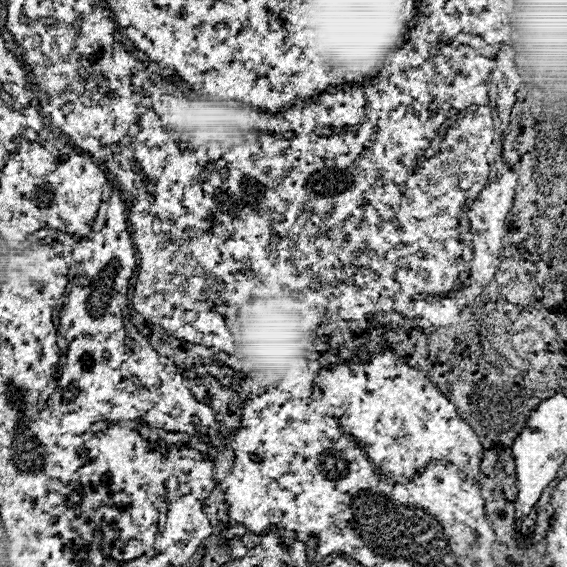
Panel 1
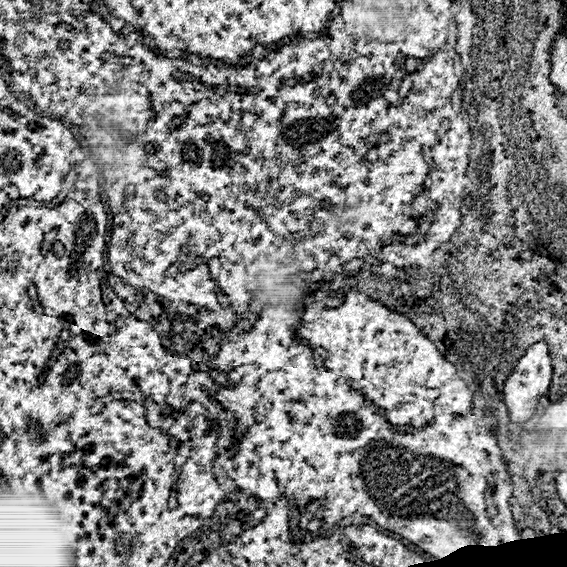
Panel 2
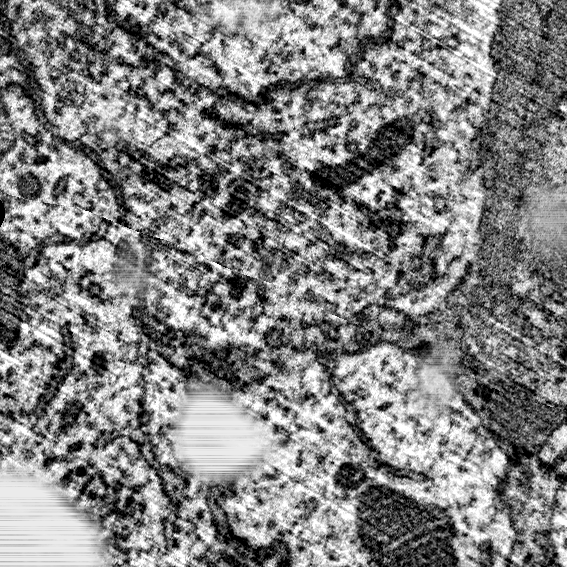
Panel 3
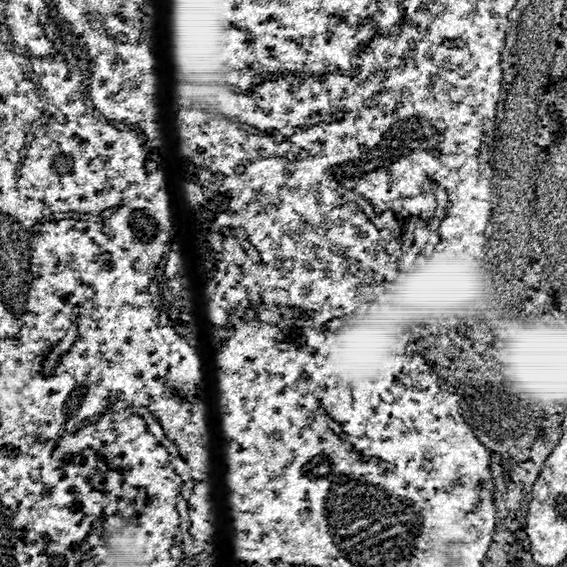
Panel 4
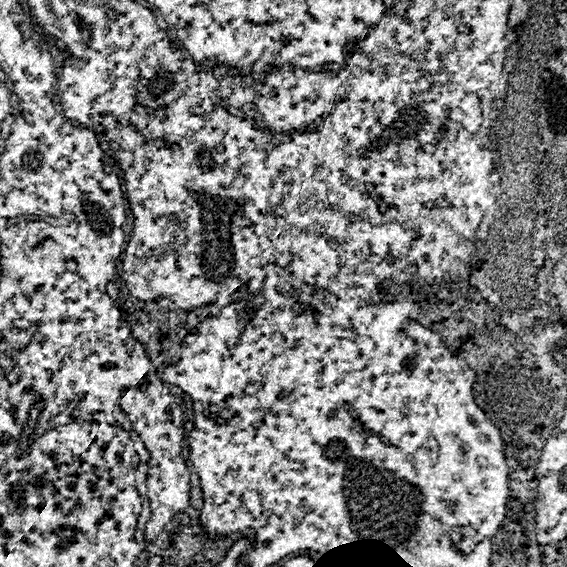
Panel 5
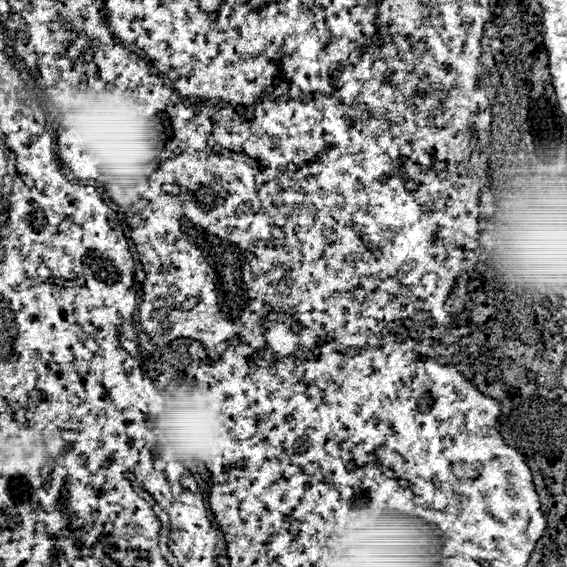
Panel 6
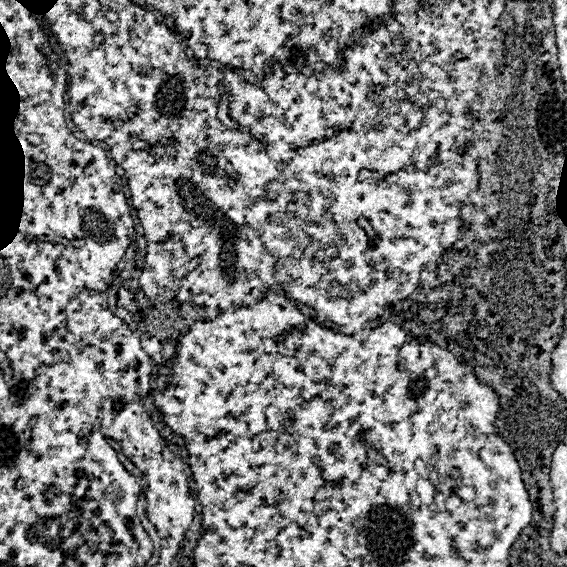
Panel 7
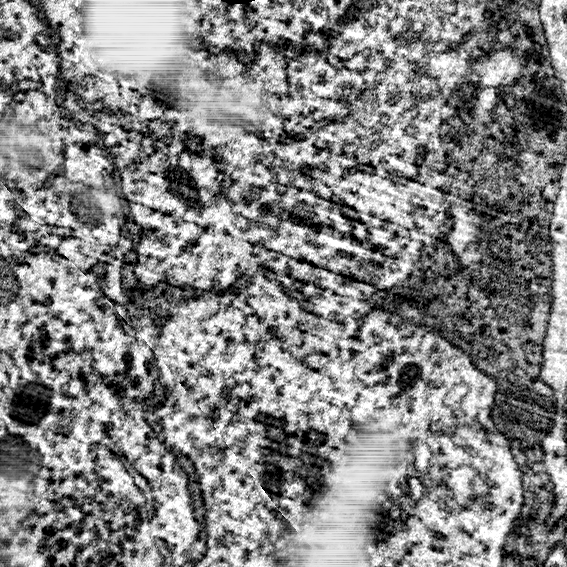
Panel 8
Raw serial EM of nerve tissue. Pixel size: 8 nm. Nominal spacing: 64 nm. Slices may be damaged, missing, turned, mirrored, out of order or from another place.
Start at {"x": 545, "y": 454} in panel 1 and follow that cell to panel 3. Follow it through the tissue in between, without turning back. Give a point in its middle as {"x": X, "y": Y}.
{"x": 562, "y": 440}

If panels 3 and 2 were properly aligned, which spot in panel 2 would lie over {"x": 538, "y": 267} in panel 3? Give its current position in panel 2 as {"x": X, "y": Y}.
{"x": 522, "y": 210}

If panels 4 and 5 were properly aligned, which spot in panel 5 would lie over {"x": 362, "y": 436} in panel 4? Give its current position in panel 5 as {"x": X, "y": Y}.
{"x": 374, "y": 417}

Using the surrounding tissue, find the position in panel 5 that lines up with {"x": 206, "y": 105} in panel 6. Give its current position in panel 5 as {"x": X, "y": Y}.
{"x": 213, "y": 61}

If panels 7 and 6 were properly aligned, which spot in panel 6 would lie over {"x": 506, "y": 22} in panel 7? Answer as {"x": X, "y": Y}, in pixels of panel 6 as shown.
{"x": 490, "y": 31}

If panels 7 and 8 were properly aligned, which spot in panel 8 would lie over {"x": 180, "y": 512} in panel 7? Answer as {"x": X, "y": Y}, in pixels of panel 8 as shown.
{"x": 190, "y": 523}

